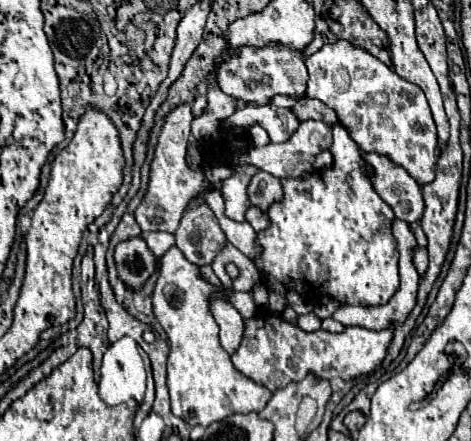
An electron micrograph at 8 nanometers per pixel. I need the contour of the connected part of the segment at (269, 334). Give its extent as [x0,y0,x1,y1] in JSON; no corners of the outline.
[232,308,394,392]

